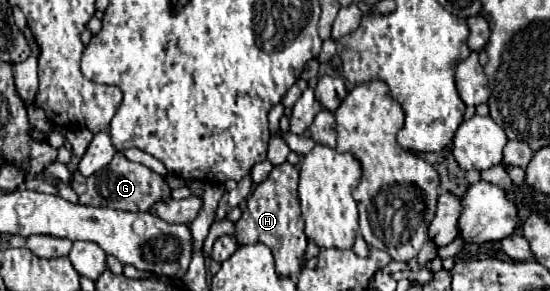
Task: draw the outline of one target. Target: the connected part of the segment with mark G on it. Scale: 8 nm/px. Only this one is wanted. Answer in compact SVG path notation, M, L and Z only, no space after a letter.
M121 152L115 154L115 158L111 160L111 164L107 164L107 168L95 172L95 176L83 178L79 176L79 172L75 172L71 188L77 192L81 204L85 206L99 206L127 212L147 212L155 204L155 200L167 200L171 196L171 188L163 176L155 174L151 168L139 162L125 160Z

